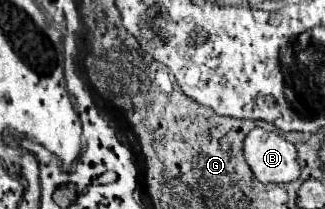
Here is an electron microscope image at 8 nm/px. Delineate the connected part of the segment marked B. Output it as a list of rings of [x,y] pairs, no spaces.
[[[253,129],[245,137],[245,161],[261,183],[291,183],[301,175],[297,149],[277,133]]]

